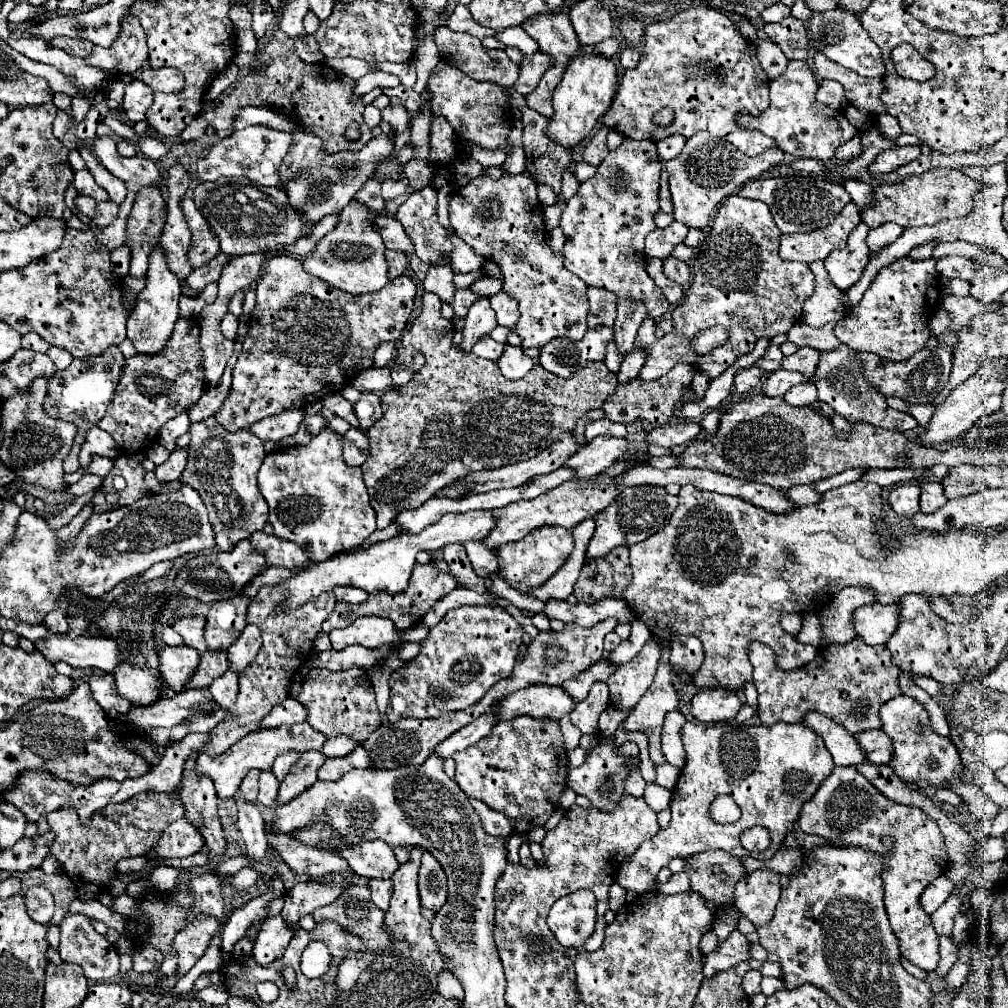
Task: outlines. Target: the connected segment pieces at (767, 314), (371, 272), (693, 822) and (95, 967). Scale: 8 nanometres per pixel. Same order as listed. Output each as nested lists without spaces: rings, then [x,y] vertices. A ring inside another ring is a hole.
[[[729,195],[721,203],[711,231],[691,263],[693,281],[681,303],[671,313],[675,321],[673,331],[657,338],[652,319],[645,319],[638,330],[634,349],[649,350],[649,357],[639,375],[641,379],[657,379],[669,373],[677,363],[689,363],[709,379],[715,379],[741,355],[749,353],[755,347],[755,341],[787,333],[801,321],[801,305],[815,289],[813,273],[807,263],[785,263],[777,255],[779,237],[779,227],[767,205],[739,195]],[[713,325],[727,327],[731,335],[731,339],[727,339],[727,353],[697,355],[691,349],[693,333]]]
[[[351,201],[339,213],[339,225],[317,243],[311,255],[303,259],[303,269],[307,269],[309,275],[319,277],[329,285],[353,295],[363,295],[383,289],[383,285],[389,283],[385,245],[379,233],[371,227],[373,219],[375,213],[371,213],[365,205]]]
[[[685,723],[683,731],[683,745],[685,745],[685,753],[687,753],[687,761],[685,767],[681,771],[679,783],[673,789],[673,801],[671,801],[671,825],[663,831],[659,831],[653,839],[645,841],[635,855],[625,857],[621,861],[619,867],[619,875],[617,875],[617,883],[627,889],[633,891],[637,895],[647,893],[655,887],[657,881],[657,873],[659,869],[667,867],[669,861],[673,857],[689,857],[693,853],[701,853],[707,849],[723,849],[735,857],[747,855],[747,851],[741,847],[739,843],[739,835],[745,829],[751,829],[755,825],[761,825],[769,831],[771,835],[771,845],[761,851],[761,853],[751,853],[759,859],[771,859],[773,853],[783,845],[785,835],[793,829],[797,817],[799,817],[799,809],[805,805],[805,801],[811,799],[811,795],[815,795],[815,791],[819,789],[819,785],[823,783],[825,777],[831,775],[835,763],[831,761],[831,755],[827,753],[827,747],[823,745],[823,741],[819,741],[819,735],[813,733],[807,725],[803,723],[777,723],[771,727],[765,725],[735,725],[735,723],[717,723],[717,725],[703,725],[703,723]],[[717,795],[731,795],[733,801],[739,805],[741,809],[741,819],[729,825],[721,825],[715,823],[709,817],[709,805]]]
[[[67,913],[61,921],[61,945],[59,955],[63,963],[75,963],[83,969],[87,981],[107,981],[119,973],[119,955],[117,949],[91,927],[91,919],[85,915]]]

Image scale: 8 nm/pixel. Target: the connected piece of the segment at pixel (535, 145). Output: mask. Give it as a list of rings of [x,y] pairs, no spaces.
[[[507,89],[505,93],[507,93],[507,97],[509,97],[511,107],[517,107],[517,109],[523,111],[521,123],[523,123],[523,149],[525,149],[525,159],[527,159],[527,171],[531,173],[531,177],[533,177],[537,183],[551,185],[553,191],[559,195],[559,191],[561,191],[561,177],[563,177],[565,169],[567,169],[569,163],[571,163],[569,151],[563,149],[563,147],[559,147],[559,145],[555,145],[549,137],[545,137],[545,129],[547,129],[547,125],[549,125],[549,119],[547,119],[547,117],[543,117],[543,115],[535,113],[533,109],[529,109],[529,107],[525,105],[525,99],[519,97],[519,93],[515,93],[513,89]]]

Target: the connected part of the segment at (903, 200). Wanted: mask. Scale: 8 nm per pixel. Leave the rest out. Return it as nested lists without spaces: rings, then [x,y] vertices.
[[[933,169],[921,175],[903,177],[893,185],[879,185],[873,189],[873,205],[861,211],[861,219],[867,227],[875,229],[883,223],[897,223],[901,227],[935,225],[943,219],[957,219],[973,209],[973,197],[979,191],[979,183],[967,179],[959,169]]]

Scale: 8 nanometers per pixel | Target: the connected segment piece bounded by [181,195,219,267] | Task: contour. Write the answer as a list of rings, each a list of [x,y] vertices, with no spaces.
[[[184,195],[181,199],[181,207],[185,220],[191,227],[191,233],[193,233],[193,245],[189,253],[191,265],[193,267],[201,267],[203,263],[207,265],[219,253],[219,239],[209,227],[203,213],[193,205],[190,198]]]

